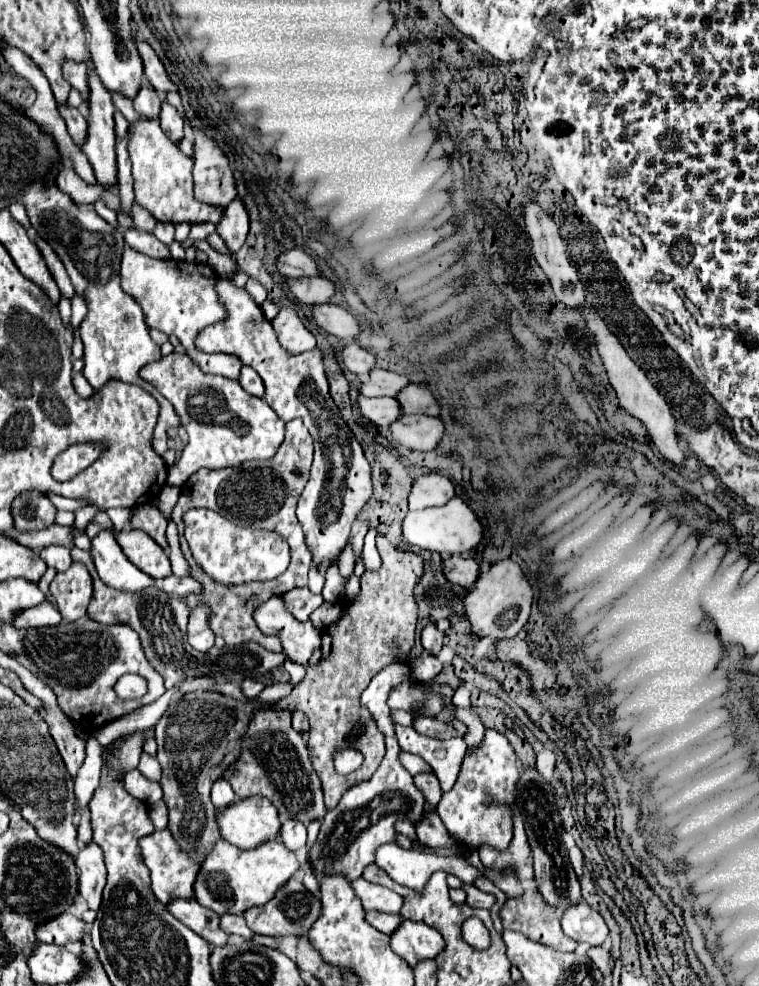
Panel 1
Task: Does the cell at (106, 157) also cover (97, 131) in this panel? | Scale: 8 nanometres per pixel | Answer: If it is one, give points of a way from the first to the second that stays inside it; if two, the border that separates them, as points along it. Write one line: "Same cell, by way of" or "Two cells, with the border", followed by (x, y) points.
Same cell, by way of (104, 143)

